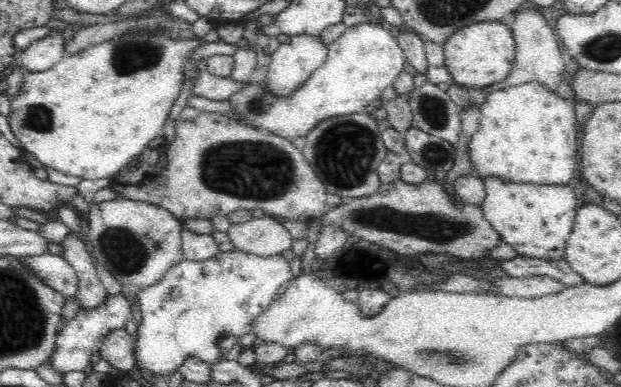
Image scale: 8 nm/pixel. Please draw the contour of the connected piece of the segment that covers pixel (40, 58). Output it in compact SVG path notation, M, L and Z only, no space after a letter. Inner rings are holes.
M53 29L46 37L42 37L29 45L21 57L22 67L27 72L43 71L59 62L63 56L64 39L62 31Z

